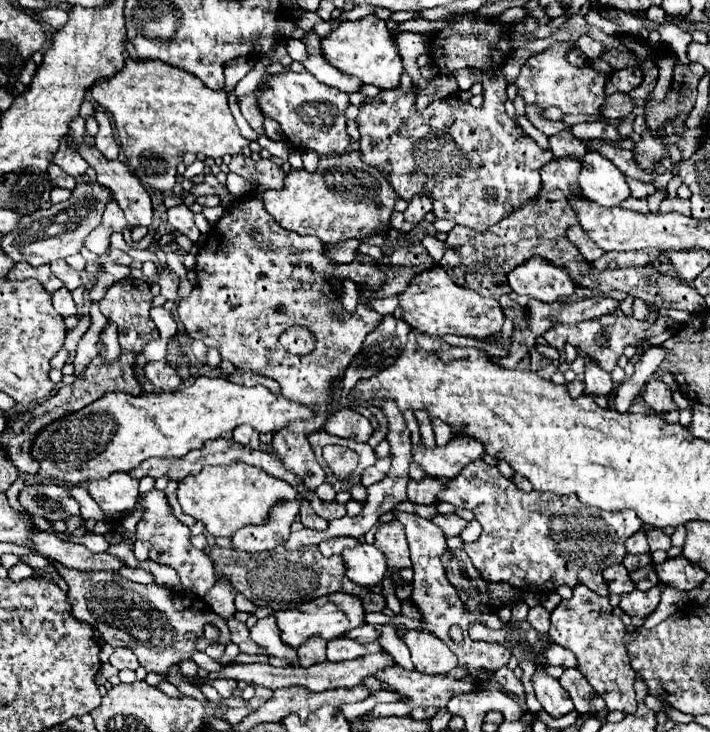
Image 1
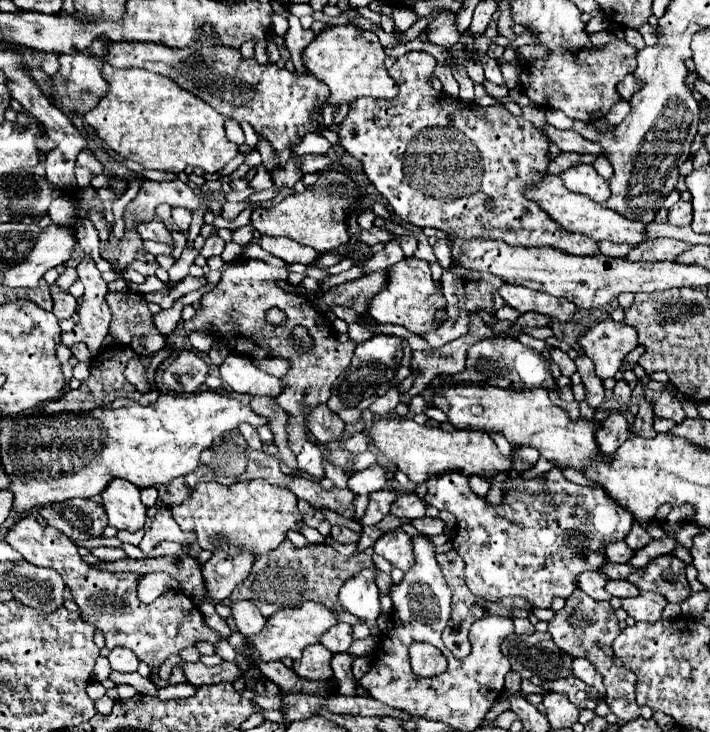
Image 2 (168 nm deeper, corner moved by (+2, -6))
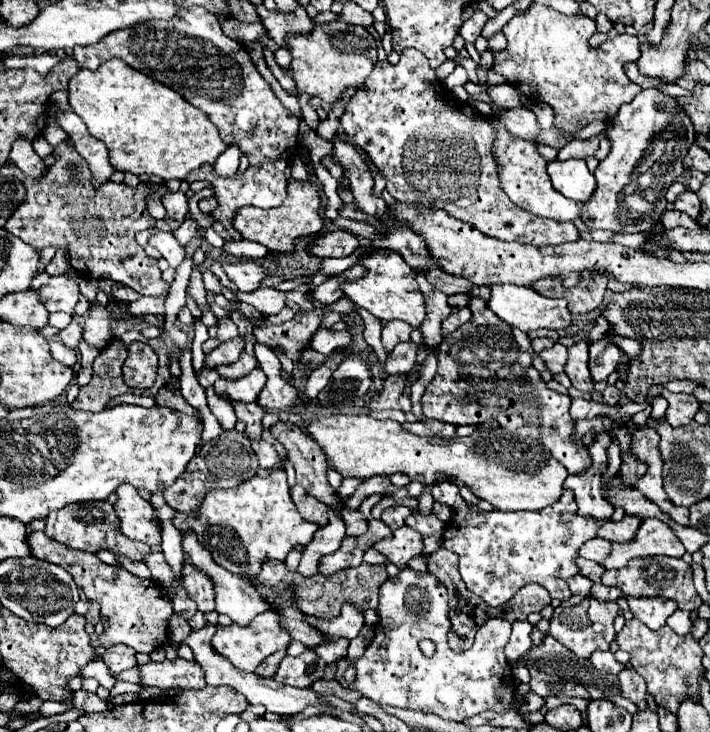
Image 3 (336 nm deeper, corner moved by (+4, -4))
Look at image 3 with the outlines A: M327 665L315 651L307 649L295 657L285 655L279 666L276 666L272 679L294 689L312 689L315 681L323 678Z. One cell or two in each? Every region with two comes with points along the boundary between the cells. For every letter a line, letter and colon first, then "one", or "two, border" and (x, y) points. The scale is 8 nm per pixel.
A: one

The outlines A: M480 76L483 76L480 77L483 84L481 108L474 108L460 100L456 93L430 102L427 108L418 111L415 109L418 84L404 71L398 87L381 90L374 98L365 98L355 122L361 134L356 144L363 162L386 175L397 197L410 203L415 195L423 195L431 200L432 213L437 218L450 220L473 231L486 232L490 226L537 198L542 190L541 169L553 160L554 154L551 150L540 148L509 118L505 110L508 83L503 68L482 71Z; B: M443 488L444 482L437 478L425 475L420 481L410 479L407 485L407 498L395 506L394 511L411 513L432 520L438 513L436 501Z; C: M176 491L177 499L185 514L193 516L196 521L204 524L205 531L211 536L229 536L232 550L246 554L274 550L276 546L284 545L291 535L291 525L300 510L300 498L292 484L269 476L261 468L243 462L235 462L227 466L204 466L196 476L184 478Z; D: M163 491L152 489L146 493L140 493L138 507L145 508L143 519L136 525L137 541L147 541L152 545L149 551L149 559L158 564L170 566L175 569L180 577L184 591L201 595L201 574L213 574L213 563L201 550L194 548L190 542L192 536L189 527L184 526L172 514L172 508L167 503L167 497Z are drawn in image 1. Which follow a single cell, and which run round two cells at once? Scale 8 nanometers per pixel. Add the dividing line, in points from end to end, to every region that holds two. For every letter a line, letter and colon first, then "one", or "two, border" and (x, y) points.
A: one
B: two, border (406, 500), (421, 504), (435, 504)
C: two, border (298, 498), (280, 502), (270, 511), (269, 516), (264, 522), (240, 527), (230, 537)
D: one

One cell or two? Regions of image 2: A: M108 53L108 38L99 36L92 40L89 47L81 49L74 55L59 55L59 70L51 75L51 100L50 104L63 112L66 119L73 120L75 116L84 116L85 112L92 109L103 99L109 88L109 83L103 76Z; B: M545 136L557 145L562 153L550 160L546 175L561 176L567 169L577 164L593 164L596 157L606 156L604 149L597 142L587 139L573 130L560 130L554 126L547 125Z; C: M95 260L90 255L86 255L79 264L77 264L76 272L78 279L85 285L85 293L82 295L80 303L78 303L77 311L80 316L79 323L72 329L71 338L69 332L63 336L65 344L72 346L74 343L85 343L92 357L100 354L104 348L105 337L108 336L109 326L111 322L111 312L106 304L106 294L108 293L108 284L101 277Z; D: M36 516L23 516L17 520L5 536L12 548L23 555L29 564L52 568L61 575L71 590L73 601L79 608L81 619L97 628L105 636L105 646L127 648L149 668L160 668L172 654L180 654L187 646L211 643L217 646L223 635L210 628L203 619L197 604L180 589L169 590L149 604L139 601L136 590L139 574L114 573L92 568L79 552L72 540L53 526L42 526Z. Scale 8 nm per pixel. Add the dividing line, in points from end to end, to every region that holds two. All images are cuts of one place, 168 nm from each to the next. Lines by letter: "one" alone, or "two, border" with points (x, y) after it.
A: one
B: two, border (562, 152), (575, 151), (577, 153), (590, 153), (596, 156)
C: one
D: one

